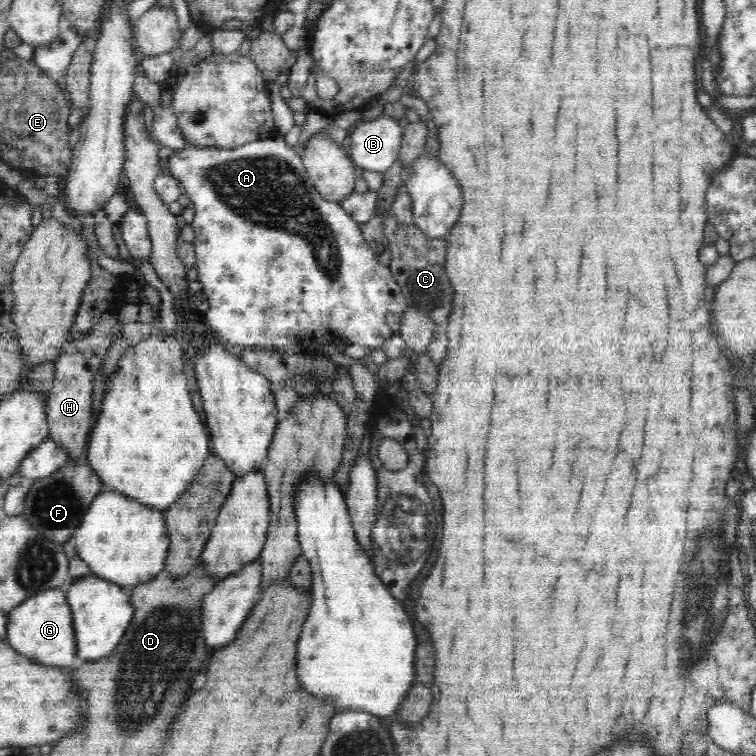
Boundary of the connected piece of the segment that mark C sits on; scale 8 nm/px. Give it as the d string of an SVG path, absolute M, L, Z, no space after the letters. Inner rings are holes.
M393 213L388 215L386 220L383 220L383 232L388 238L391 249L391 261L388 267L395 282L403 291L407 308L432 315L437 326L445 327L453 304L452 284L449 282L445 269L449 246L447 239L425 237L425 234L417 229L414 223L408 226L401 225Z

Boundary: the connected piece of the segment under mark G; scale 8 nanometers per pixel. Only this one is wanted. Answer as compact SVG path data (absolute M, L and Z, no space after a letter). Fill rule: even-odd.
M64 588L40 591L29 596L7 615L5 634L8 644L19 654L34 662L52 662L52 666L72 666L76 656L76 633L73 632L72 611Z

